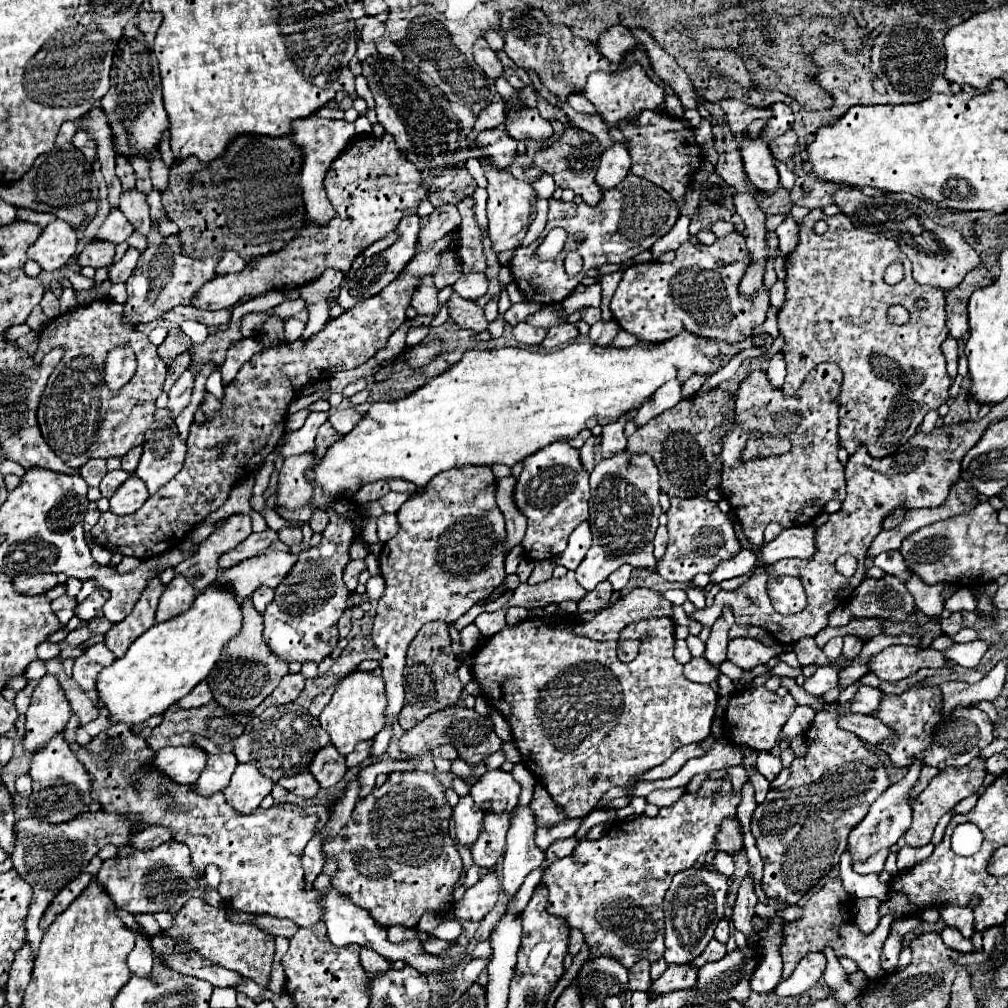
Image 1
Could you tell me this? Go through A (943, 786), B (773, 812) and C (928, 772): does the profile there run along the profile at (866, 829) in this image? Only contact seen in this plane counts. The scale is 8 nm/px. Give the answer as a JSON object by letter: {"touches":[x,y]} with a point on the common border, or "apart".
{"A":{"touches":[911,817]},"B":{"touches":[863,817]},"C":{"touches":[917,781]}}

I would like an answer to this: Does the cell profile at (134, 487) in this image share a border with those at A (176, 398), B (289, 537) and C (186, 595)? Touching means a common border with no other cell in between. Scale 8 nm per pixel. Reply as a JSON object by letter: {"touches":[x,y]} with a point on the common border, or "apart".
{"A":"apart","B":"apart","C":"apart"}

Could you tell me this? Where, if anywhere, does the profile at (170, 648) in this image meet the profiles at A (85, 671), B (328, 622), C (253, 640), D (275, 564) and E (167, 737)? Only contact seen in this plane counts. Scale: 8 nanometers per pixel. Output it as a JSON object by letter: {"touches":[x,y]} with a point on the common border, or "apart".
{"A":{"touches":[101,670]},"B":"apart","C":{"touches":[230,640]},"D":{"touches":[230,587]},"E":{"touches":[168,707]}}

